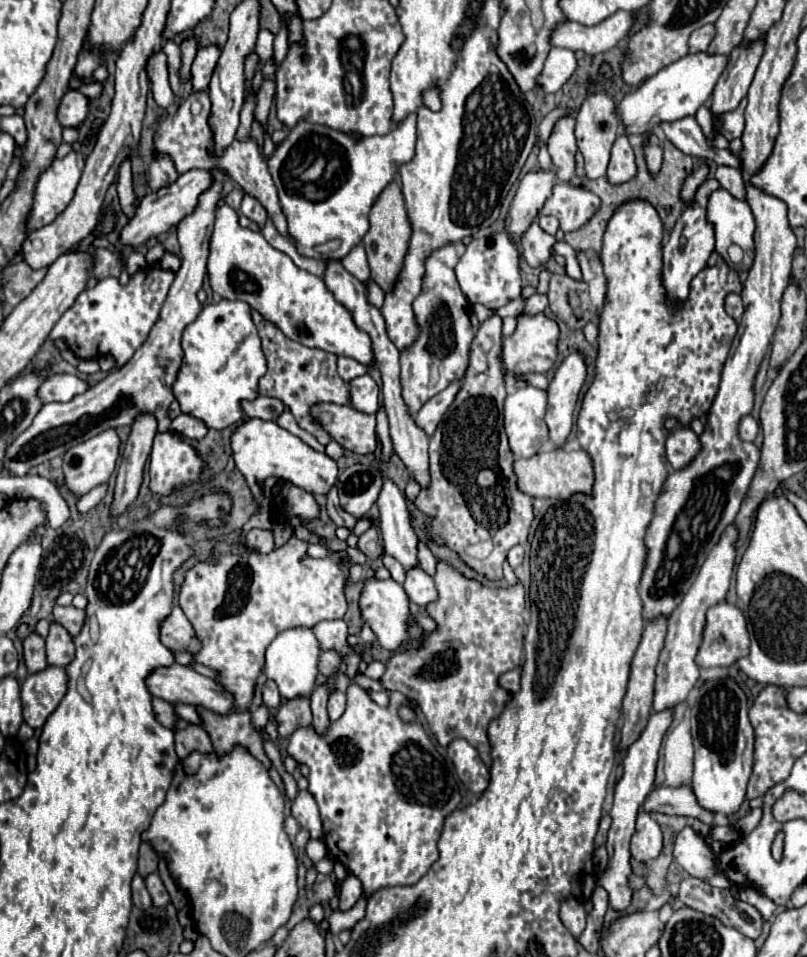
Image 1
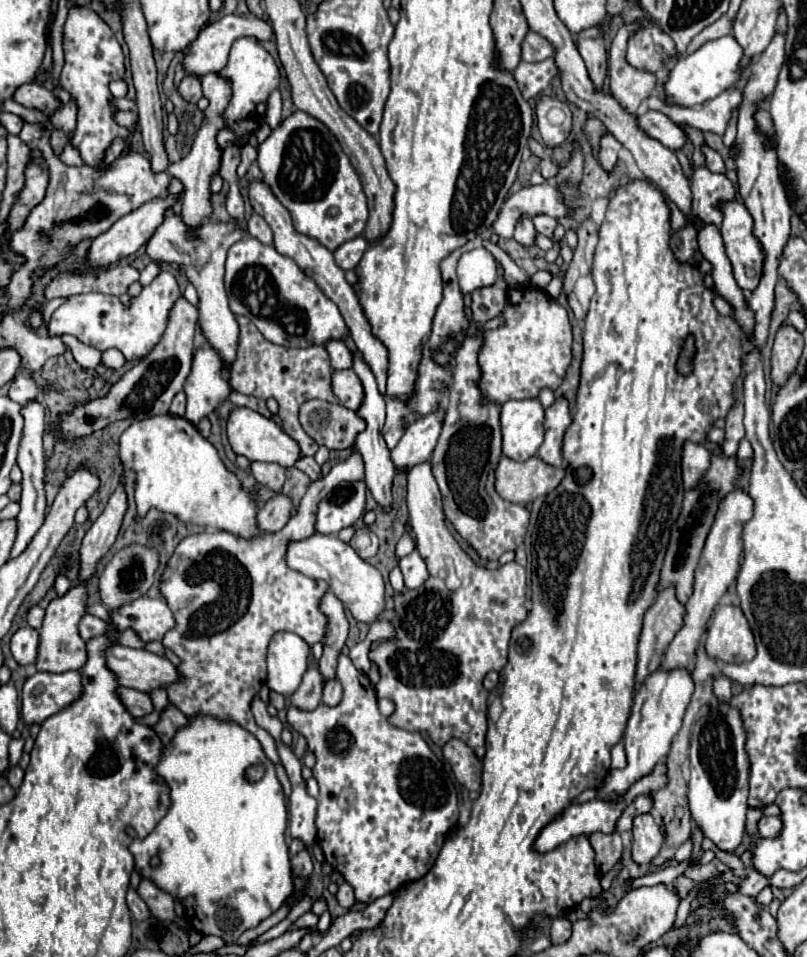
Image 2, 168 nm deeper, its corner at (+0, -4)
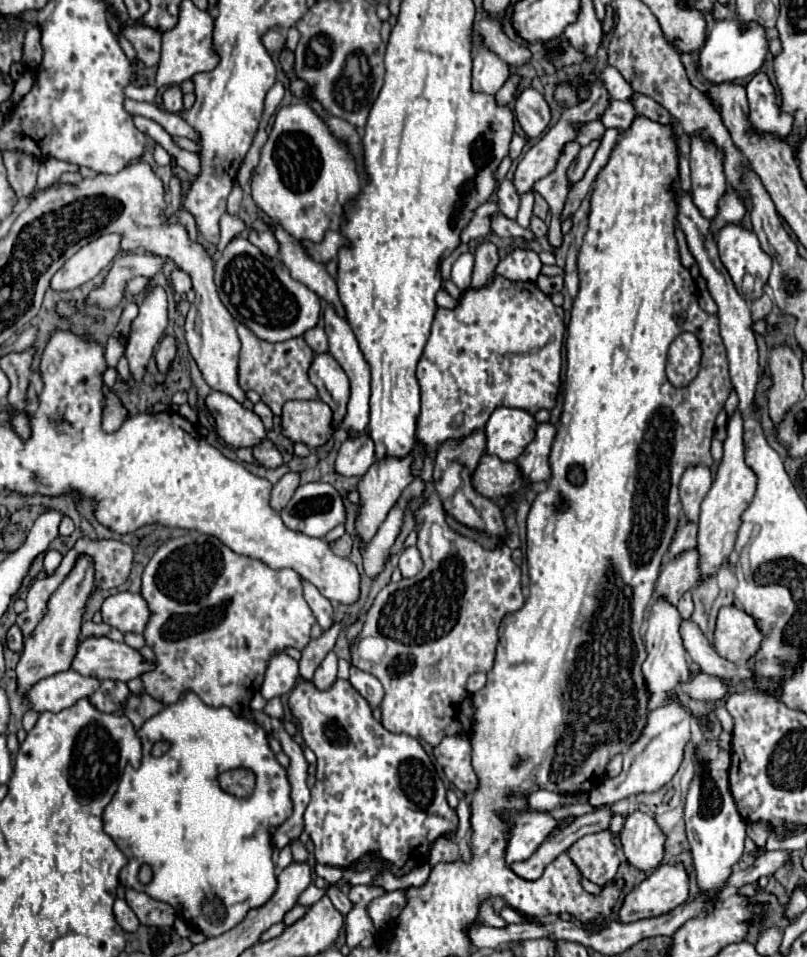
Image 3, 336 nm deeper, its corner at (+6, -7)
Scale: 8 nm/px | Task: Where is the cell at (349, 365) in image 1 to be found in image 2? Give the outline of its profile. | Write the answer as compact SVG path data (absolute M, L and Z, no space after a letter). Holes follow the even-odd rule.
M331 339L325 343L325 349L329 353L331 359L331 367L339 367L339 369L349 369L351 367L351 351L347 349L347 345L341 339Z

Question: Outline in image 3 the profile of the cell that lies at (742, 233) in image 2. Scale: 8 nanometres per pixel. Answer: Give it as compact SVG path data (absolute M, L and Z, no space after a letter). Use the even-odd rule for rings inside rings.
M725 226L725 230L717 232L717 246L721 262L731 274L737 290L741 292L741 278L751 274L755 278L755 290L745 298L759 298L771 272L771 258L761 250L753 230L747 230L745 226Z

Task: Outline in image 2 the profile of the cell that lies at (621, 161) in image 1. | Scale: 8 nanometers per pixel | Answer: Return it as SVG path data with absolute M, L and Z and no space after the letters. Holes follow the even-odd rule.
M605 133L605 135L601 137L597 157L599 157L599 163L603 165L603 169L607 169L607 171L613 169L613 165L617 163L617 153L619 153L619 149L621 149L621 143L619 143L611 133Z

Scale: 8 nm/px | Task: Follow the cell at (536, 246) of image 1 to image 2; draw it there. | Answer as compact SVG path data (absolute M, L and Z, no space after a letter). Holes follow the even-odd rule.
M523 215L519 221L517 221L517 225L515 225L515 241L519 241L521 245L525 245L525 247L529 247L529 245L533 245L535 243L535 227L533 227L533 221L527 217L527 215Z

